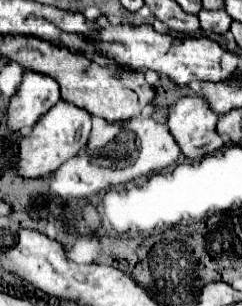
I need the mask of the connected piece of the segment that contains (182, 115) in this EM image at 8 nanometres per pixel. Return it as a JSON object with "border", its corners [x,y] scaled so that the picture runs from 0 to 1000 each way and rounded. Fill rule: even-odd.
{"border":[[[752,317],[702,356],[694,415],[702,415],[702,435],[719,441],[727,467],[744,474],[744,487],[769,513],[835,520],[843,507],[868,507],[868,500],[884,500],[934,474],[926,448],[909,448],[893,435],[901,389],[909,389],[909,376],[868,356],[868,343],[843,330],[843,317]]]}

